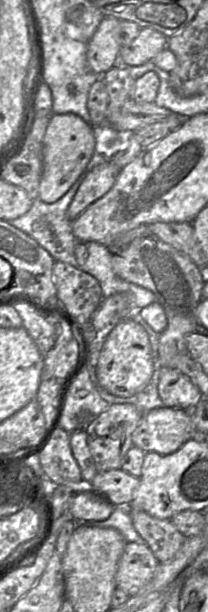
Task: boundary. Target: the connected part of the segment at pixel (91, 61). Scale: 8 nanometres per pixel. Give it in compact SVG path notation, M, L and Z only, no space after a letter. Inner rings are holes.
M105 16L88 43L87 63L91 71L99 76L119 63L119 30L120 20Z

